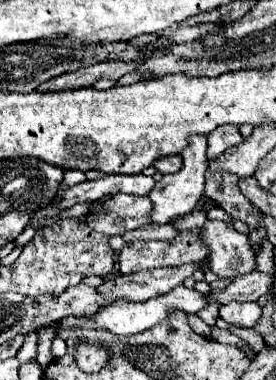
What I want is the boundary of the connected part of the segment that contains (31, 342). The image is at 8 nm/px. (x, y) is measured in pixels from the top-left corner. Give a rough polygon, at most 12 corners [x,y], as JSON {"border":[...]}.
{"border":[[37,333],[25,337],[17,353],[19,363],[37,359]]}

